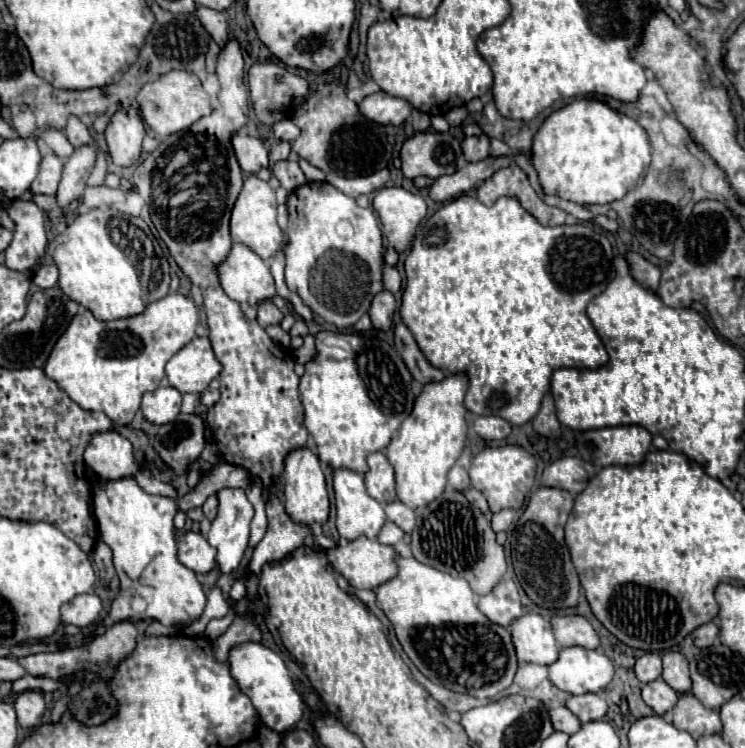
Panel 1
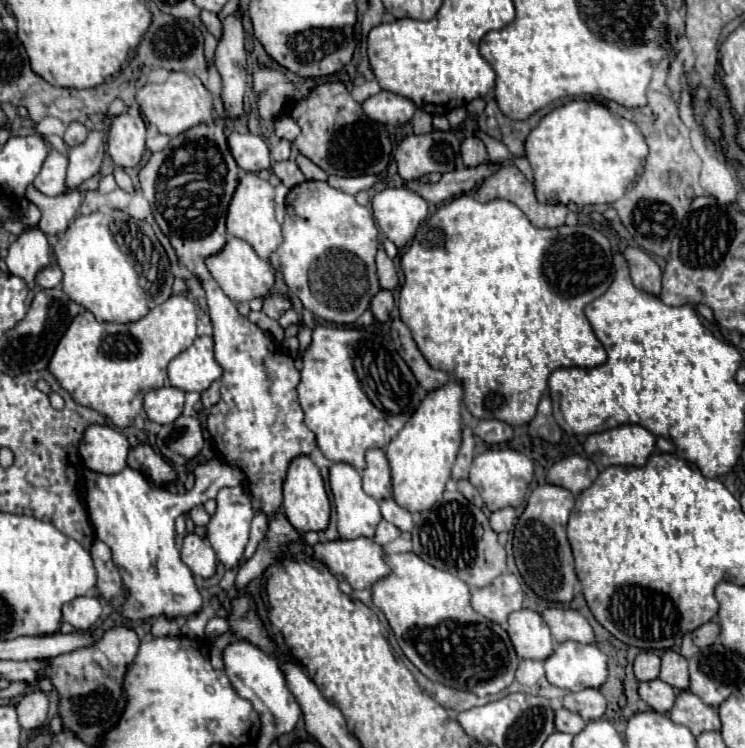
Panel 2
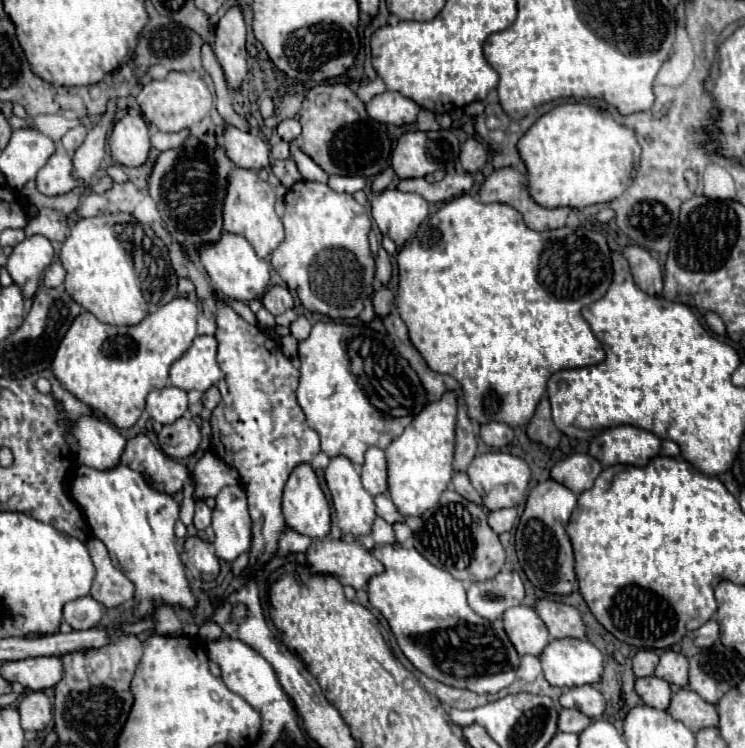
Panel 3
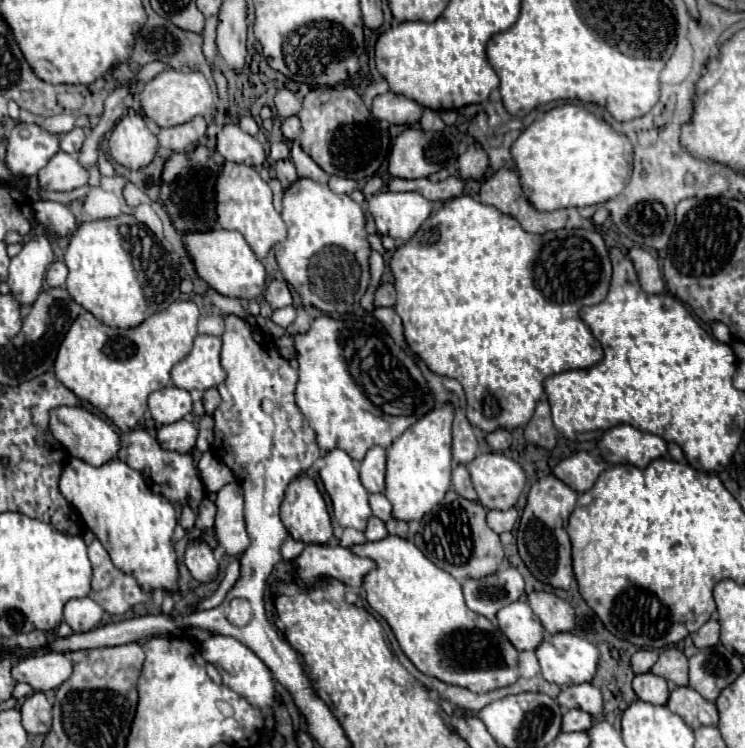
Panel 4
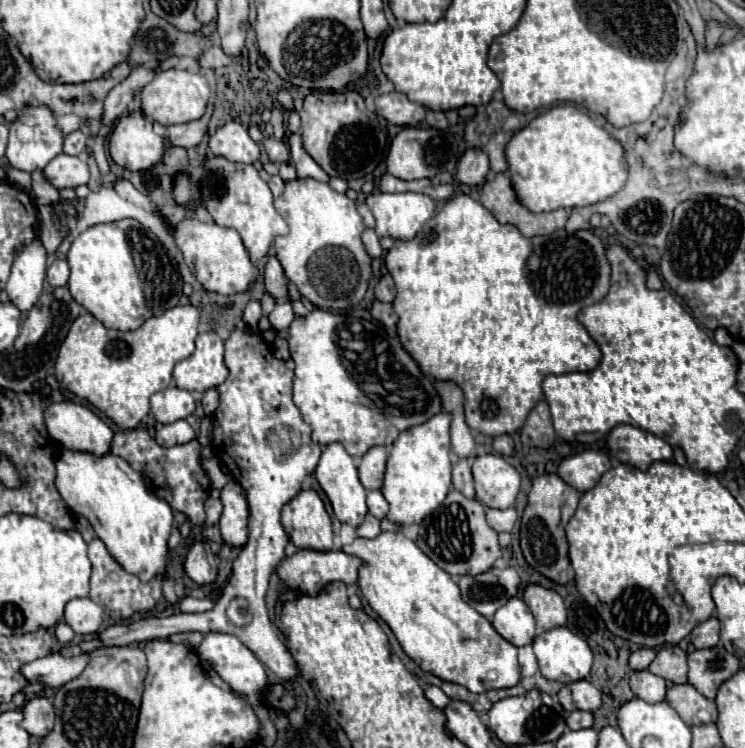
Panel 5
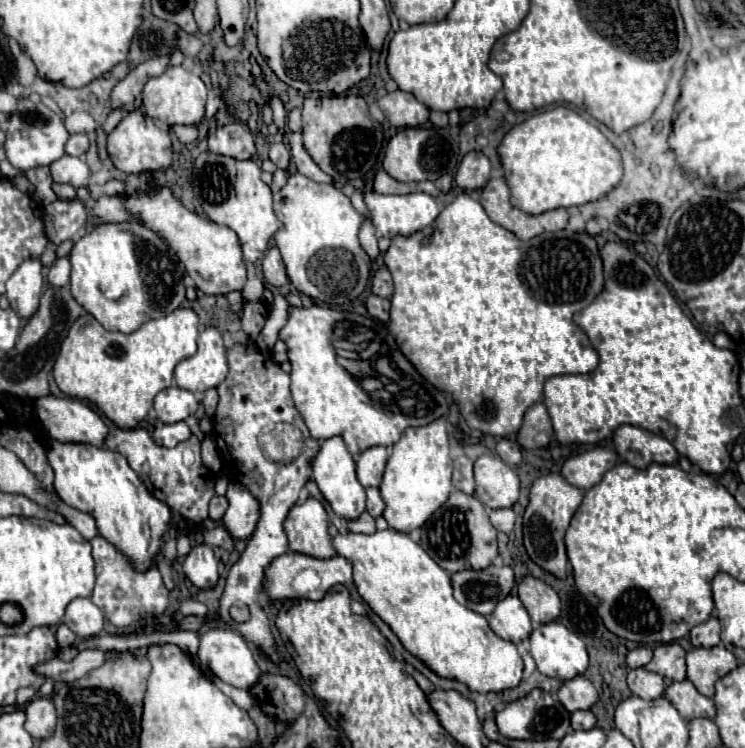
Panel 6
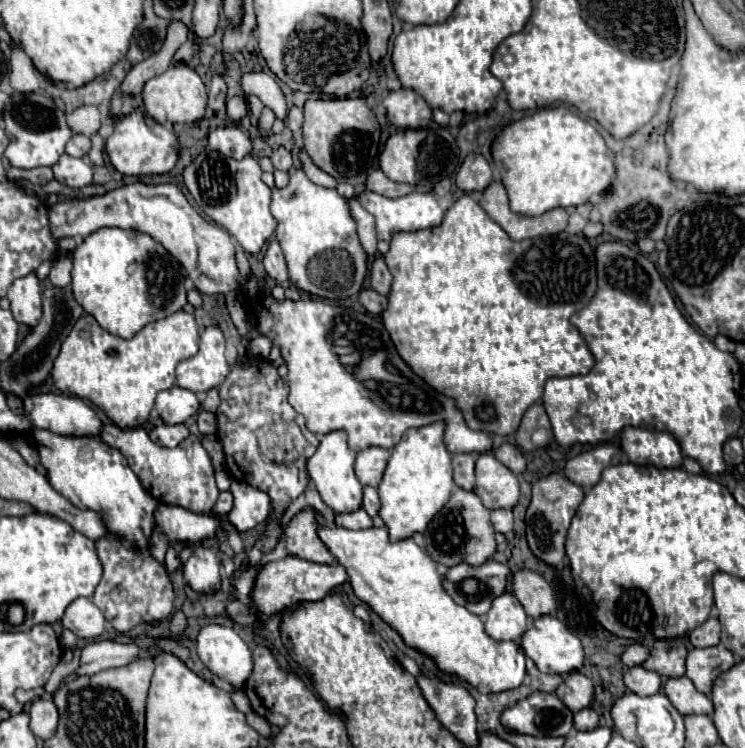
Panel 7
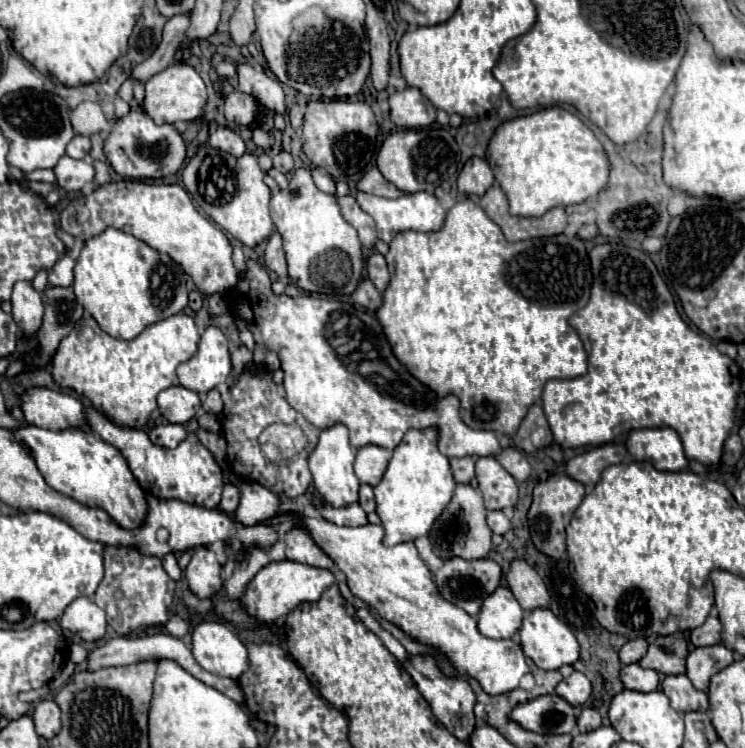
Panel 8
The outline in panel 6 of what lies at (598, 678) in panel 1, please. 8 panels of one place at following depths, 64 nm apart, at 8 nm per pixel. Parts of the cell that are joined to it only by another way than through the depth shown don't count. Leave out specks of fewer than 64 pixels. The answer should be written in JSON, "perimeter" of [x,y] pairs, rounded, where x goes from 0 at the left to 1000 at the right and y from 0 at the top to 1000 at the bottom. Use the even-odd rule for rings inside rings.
{"perimeter":[[[741,832],[719,840],[711,850],[711,872],[730,904],[768,909],[787,898],[787,861],[757,834]]]}

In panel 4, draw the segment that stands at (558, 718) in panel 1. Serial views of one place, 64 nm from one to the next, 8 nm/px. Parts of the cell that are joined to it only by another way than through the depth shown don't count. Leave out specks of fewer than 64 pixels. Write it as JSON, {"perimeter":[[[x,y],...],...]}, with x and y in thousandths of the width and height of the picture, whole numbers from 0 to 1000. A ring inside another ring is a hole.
{"perimeter":[[[760,949],[754,957],[754,979],[787,979],[795,971],[795,957],[784,949]]]}

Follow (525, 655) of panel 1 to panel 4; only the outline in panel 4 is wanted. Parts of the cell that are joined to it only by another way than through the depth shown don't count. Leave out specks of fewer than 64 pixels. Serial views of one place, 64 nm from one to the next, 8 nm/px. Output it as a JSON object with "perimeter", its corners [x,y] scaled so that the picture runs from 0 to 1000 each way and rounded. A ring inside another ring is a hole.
{"perimeter":[[[706,805],[677,810],[668,818],[668,834],[695,872],[719,869],[730,856],[730,837]]]}

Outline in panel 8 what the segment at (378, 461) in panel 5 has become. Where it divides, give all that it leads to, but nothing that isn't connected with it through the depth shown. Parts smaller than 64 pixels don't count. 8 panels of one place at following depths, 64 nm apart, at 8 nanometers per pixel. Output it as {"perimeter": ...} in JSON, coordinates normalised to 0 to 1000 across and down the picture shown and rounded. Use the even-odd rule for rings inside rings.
{"perimeter":[[[489,596],[478,604],[478,615],[475,615],[475,628],[483,644],[505,650],[521,623],[521,615],[526,612],[526,602],[510,599],[510,596]]]}

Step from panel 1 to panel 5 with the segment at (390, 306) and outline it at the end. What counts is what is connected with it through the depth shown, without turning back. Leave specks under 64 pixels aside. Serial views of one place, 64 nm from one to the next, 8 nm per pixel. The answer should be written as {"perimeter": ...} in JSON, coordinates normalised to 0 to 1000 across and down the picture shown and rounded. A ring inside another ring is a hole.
{"perimeter":[[[518,366],[507,374],[502,393],[505,393],[505,401],[510,401],[510,404],[526,404],[532,398],[532,385],[529,385],[523,366]]]}

